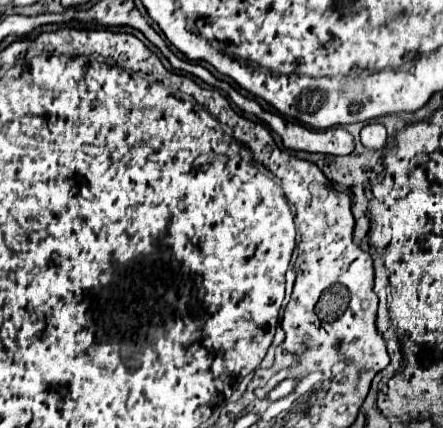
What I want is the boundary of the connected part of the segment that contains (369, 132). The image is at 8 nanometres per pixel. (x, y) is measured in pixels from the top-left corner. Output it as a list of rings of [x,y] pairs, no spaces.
[[[366,124],[360,130],[360,140],[362,140],[362,144],[366,148],[372,148],[372,150],[384,148],[384,144],[386,144],[386,128],[382,124]]]

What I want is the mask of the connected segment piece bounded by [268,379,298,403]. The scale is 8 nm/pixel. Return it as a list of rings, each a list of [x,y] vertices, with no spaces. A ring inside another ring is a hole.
[[[295,379],[283,380],[269,393],[268,402],[272,403],[289,395],[294,391],[297,383],[298,382]]]

